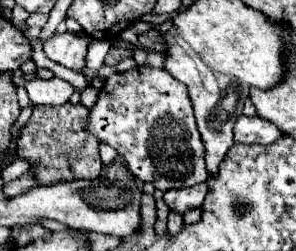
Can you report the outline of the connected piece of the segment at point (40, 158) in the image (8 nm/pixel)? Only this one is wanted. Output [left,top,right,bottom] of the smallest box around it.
[17,103,101,185]

